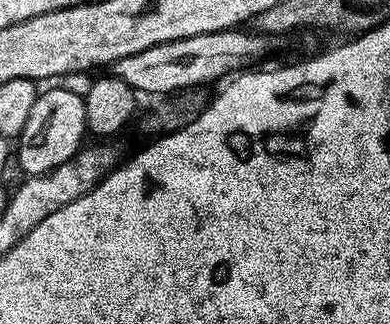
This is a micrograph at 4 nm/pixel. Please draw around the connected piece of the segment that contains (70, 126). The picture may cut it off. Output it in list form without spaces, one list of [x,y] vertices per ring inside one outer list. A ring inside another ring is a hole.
[[[65,87],[50,89],[39,92],[36,99],[36,107],[32,107],[32,115],[28,115],[28,123],[24,123],[24,131],[16,139],[18,145],[18,165],[23,169],[23,174],[33,175],[35,173],[47,173],[52,171],[52,167],[60,167],[72,155],[83,148],[84,140],[82,136],[87,136],[86,112],[84,111],[84,98],[80,95],[72,94]]]

